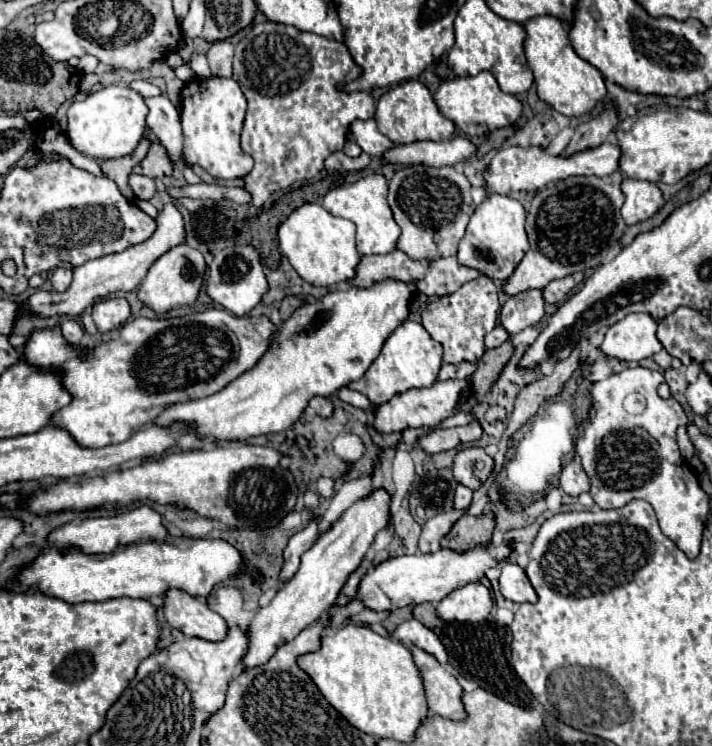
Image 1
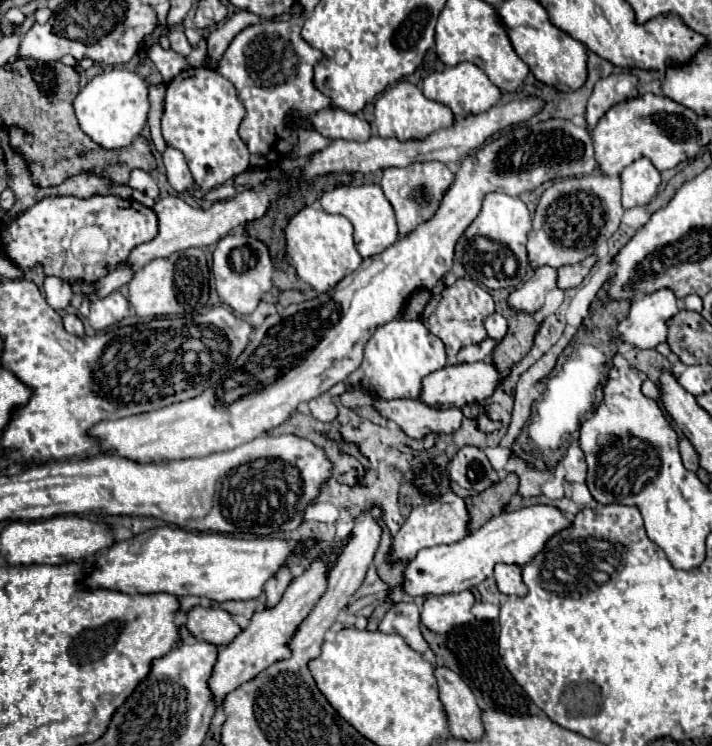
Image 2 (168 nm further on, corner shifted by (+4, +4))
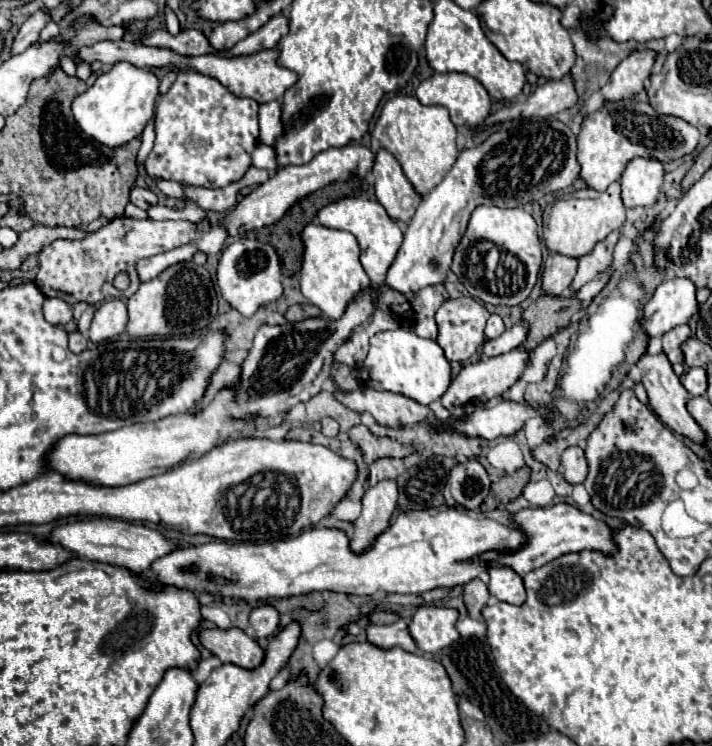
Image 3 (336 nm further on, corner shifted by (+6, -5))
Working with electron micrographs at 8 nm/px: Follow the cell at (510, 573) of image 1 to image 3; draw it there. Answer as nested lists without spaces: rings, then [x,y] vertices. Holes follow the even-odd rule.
[[[492,566],[488,570],[490,582],[488,582],[488,590],[492,596],[496,596],[502,602],[520,606],[526,600],[526,590],[522,584],[522,578],[506,566]]]

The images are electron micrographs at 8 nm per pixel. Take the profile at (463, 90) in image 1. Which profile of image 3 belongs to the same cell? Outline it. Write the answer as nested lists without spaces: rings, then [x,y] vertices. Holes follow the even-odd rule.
[[[448,72],[448,74],[434,74],[428,80],[424,80],[416,88],[416,98],[428,106],[428,104],[440,104],[450,110],[452,122],[456,126],[476,126],[490,114],[490,96],[486,88],[472,76],[460,74],[460,72]]]

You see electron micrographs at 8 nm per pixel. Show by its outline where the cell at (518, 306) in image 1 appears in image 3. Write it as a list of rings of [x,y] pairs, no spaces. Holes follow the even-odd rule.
[[[550,252],[544,260],[542,270],[542,288],[544,292],[552,292],[552,296],[560,296],[574,280],[578,268],[578,258],[570,258],[564,254]]]

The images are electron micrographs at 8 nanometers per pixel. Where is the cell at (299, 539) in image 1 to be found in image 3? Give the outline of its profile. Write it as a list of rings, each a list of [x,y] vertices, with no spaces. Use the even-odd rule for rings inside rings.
[[[262,604],[256,606],[250,612],[250,626],[254,628],[254,638],[256,640],[266,640],[278,630],[278,612],[274,610],[272,604]]]

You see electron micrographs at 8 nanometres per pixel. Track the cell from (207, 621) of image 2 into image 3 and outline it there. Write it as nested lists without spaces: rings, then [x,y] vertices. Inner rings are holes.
[[[238,628],[202,630],[200,640],[224,664],[234,664],[246,670],[254,670],[264,660],[264,650],[260,648],[260,644]]]

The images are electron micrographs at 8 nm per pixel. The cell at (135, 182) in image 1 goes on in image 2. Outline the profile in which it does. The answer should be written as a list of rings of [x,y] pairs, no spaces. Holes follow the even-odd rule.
[[[134,169],[134,171],[130,173],[130,181],[128,181],[128,185],[130,185],[132,189],[138,189],[138,191],[146,193],[146,195],[152,197],[152,199],[158,197],[158,185],[156,185],[154,177],[152,177],[150,173],[142,171],[142,169]]]

